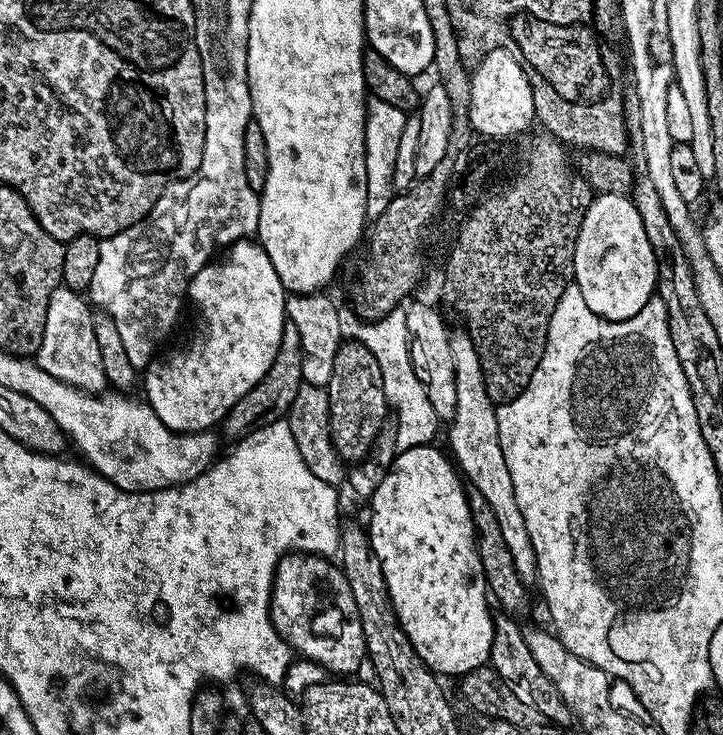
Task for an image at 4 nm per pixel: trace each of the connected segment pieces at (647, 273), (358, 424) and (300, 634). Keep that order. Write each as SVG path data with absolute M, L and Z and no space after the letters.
M618 194L593 195L590 206L582 218L582 226L578 230L572 263L574 283L578 286L578 290L582 290L586 306L590 306L594 315L604 320L635 321L635 316L647 306L648 299L651 296L653 299L657 291L657 274L656 255L650 246L650 238L646 238L646 226L642 226L642 218L632 205L631 199Z
M345 339L338 354L334 354L334 374L326 386L328 390L328 428L332 431L332 444L340 459L345 462L361 462L368 458L369 449L378 438L380 429L386 424L384 415L389 415L390 407L383 394L381 367L374 355L357 340Z
M311 554L280 557L272 583L272 625L293 653L313 660L325 673L341 672L341 677L348 678L365 663L362 618L358 618L344 569L331 559Z

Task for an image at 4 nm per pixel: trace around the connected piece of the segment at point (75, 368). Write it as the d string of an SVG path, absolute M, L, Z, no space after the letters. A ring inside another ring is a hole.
M63 286L52 291L46 306L46 330L42 334L42 346L36 351L34 359L51 377L98 394L108 383L102 366L100 345L94 332L94 314L83 300L81 293Z

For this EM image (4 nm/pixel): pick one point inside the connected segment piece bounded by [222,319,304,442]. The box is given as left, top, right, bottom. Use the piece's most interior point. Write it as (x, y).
(271, 398)

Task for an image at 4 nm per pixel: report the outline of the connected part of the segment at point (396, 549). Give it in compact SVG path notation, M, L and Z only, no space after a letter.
M432 444L397 452L388 473L371 496L372 521L366 524L366 531L374 554L382 562L382 574L402 630L410 638L418 658L441 677L462 678L489 663L494 612L488 609L490 593L476 553L476 531L468 509L468 492L457 465L445 456Z

